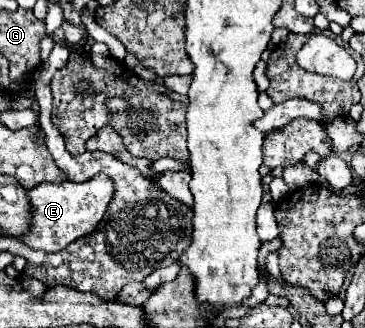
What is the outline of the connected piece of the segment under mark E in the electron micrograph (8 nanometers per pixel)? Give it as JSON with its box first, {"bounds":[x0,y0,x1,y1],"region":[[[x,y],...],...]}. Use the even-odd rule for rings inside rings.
{"bounds":[22,173,114,253],"region":[[[100,173],[84,183],[64,181],[64,183],[40,183],[38,187],[28,191],[30,205],[32,205],[32,229],[22,241],[32,247],[46,253],[62,251],[72,241],[90,235],[98,223],[102,221],[112,197],[114,197],[114,181]]]}

